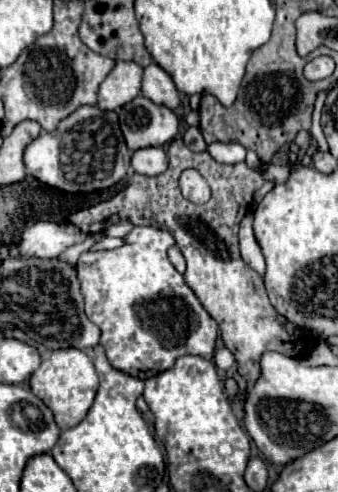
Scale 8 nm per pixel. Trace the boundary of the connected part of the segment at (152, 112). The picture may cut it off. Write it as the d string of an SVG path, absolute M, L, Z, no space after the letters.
M137 96L119 108L119 124L129 150L163 146L177 136L179 120L165 108L145 96Z

